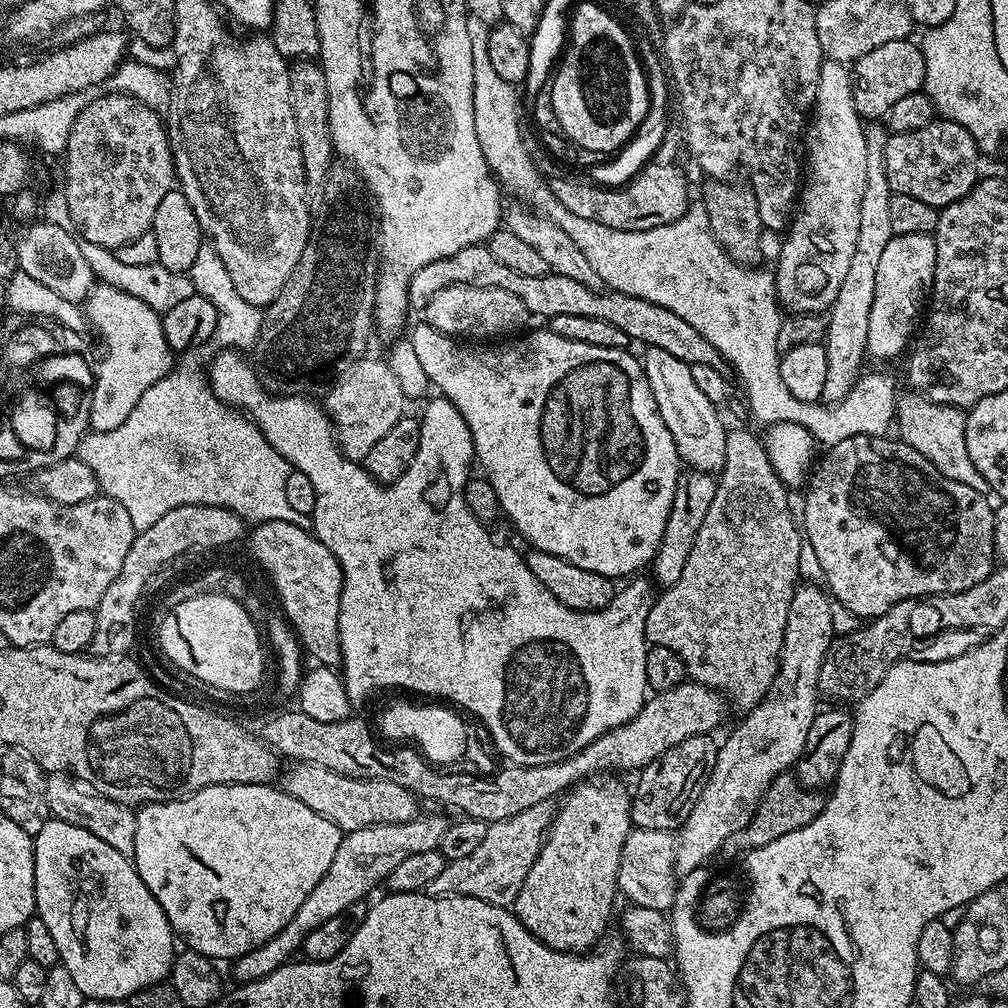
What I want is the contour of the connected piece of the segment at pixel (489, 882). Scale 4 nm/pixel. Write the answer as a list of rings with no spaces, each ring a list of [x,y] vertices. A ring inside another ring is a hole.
[[[541,802],[512,817],[489,823],[482,843],[466,858],[447,861],[442,874],[438,874],[434,882],[430,882],[427,891],[433,896],[478,898],[497,904],[500,908],[511,906],[518,898],[518,890],[522,890],[522,882],[526,882],[526,876],[540,856],[546,833],[553,823],[554,812],[546,805],[547,803]]]

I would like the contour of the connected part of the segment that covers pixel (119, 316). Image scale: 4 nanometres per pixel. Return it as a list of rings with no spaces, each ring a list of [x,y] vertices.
[[[108,288],[106,294],[108,294],[108,312],[102,313],[100,320],[104,323],[104,340],[109,348],[104,352],[108,364],[104,364],[104,372],[100,372],[100,388],[96,388],[96,420],[90,425],[93,432],[104,432],[120,424],[136,404],[137,397],[167,371],[166,364],[168,356],[170,357],[170,349],[160,326],[161,313],[146,306],[144,302],[138,302],[138,298],[119,292],[117,288]]]

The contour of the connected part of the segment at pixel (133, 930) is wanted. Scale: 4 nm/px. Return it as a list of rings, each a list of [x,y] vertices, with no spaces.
[[[55,818],[45,820],[42,830],[34,833],[34,847],[36,916],[46,922],[58,945],[60,964],[70,970],[84,997],[127,1001],[138,990],[169,979],[178,955],[178,940],[162,906],[158,906],[154,894],[146,890],[146,882],[142,882],[129,857],[118,854],[114,846],[106,846],[102,838],[94,838],[90,830]]]

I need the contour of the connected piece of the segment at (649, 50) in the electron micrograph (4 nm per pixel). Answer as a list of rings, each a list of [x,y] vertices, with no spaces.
[[[638,38],[636,49],[648,82],[648,110],[643,122],[636,128],[634,136],[628,143],[610,159],[607,159],[610,161],[596,165],[592,173],[590,173],[591,179],[595,183],[600,183],[607,187],[621,187],[636,176],[655,157],[653,155],[661,146],[668,130],[668,90],[670,94],[670,82],[663,59],[659,49],[657,47],[655,49],[653,42],[648,38],[640,40]]]

